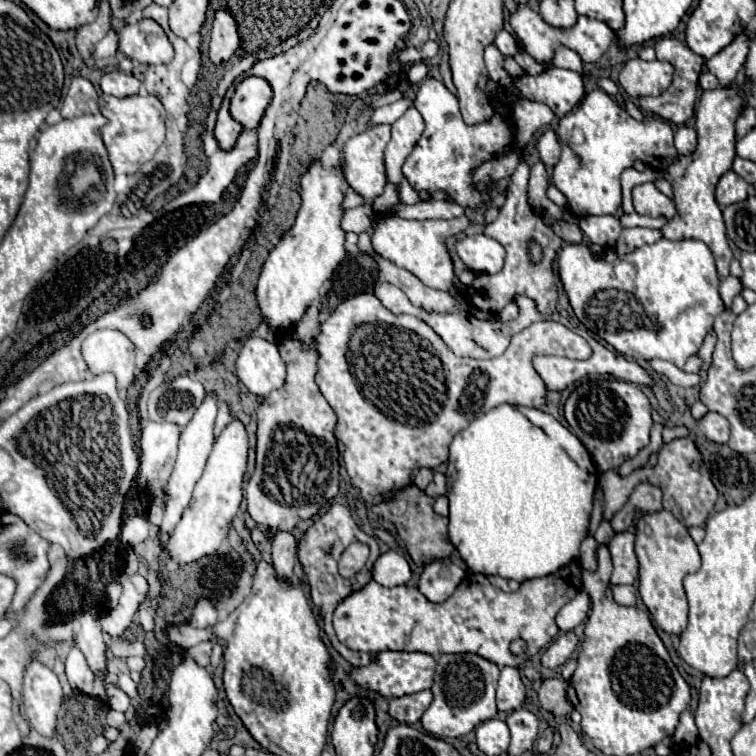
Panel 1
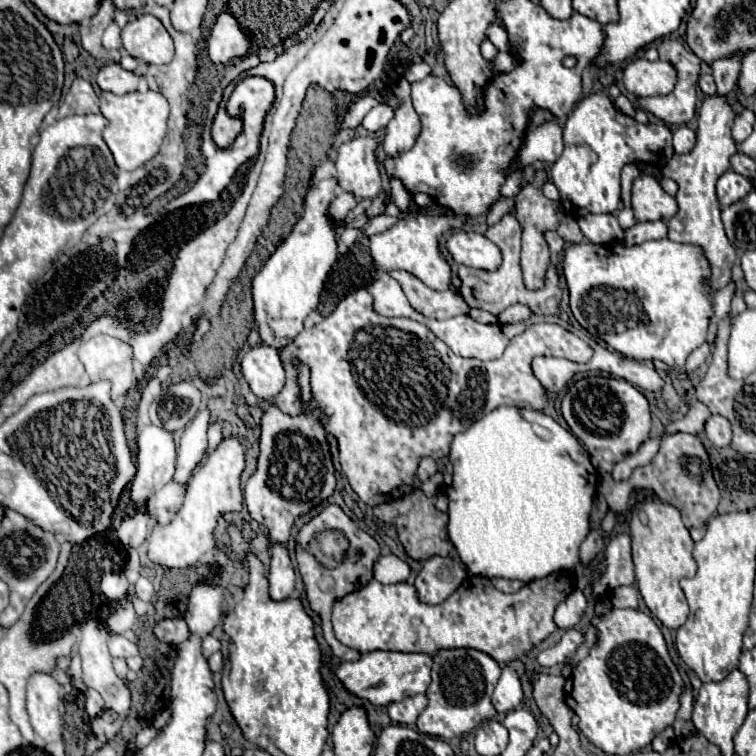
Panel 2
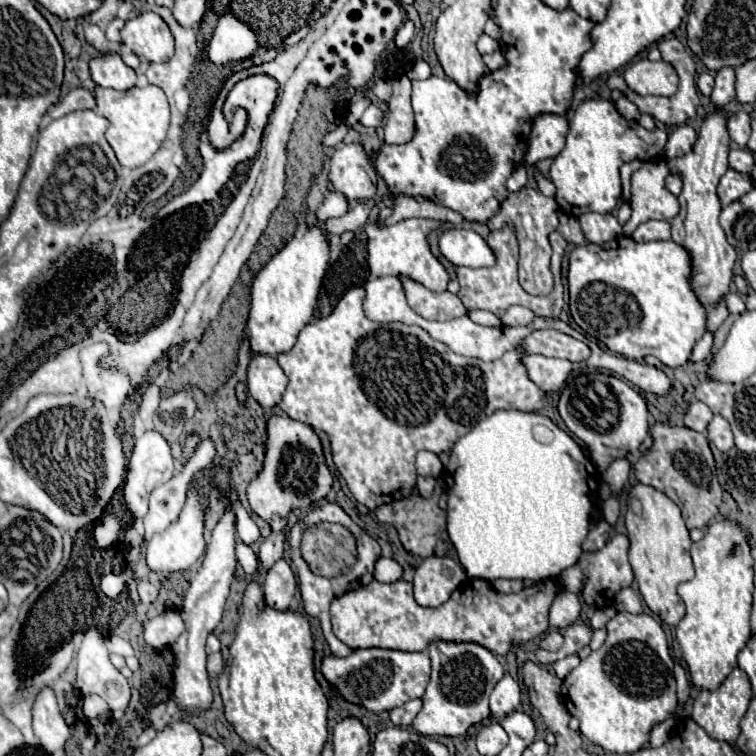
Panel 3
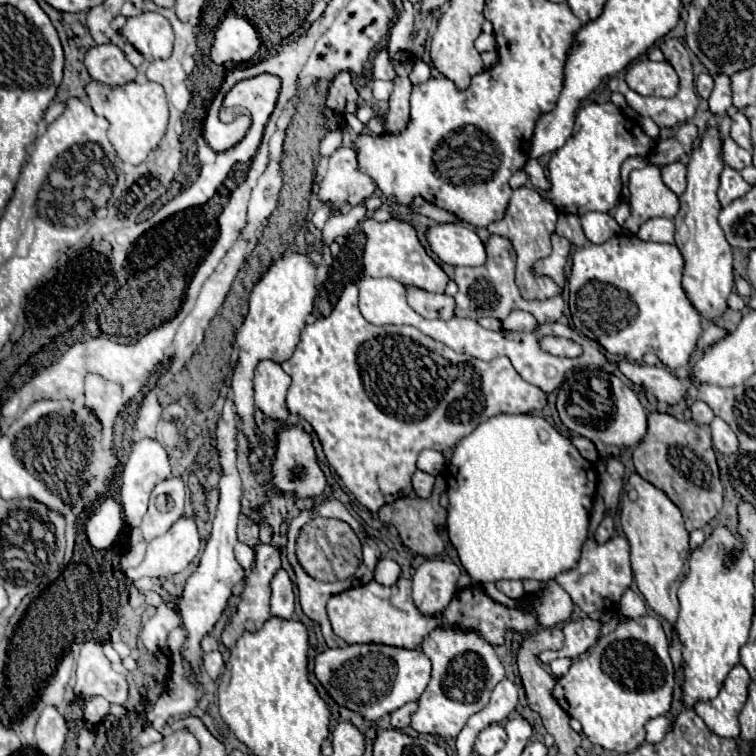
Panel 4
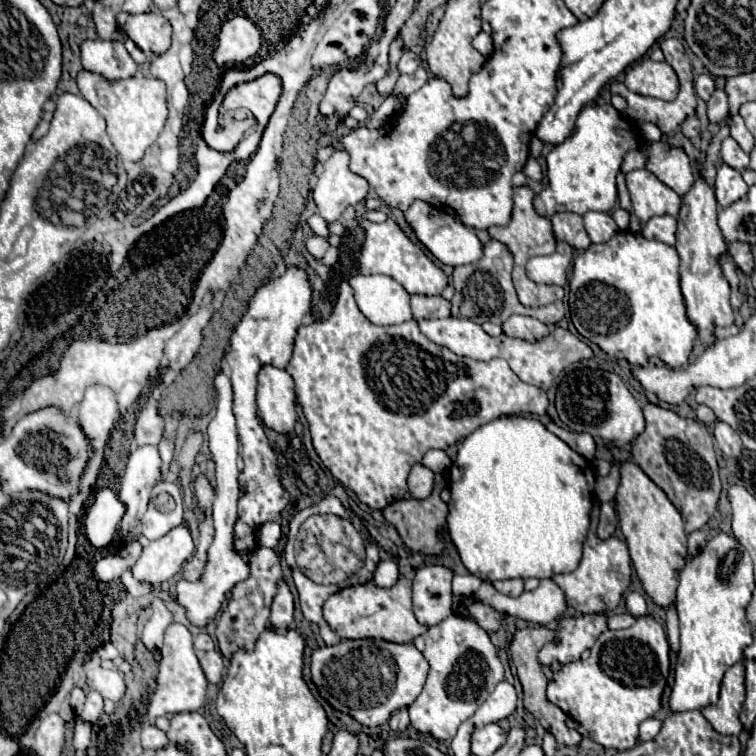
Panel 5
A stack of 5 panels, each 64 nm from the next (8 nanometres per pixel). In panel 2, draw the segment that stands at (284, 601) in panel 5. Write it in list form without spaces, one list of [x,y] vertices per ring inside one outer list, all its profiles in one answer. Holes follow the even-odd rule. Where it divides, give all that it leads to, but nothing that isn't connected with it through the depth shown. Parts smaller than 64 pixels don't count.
[[[278,544],[272,548],[272,562],[268,570],[268,592],[274,602],[288,600],[294,592],[294,566],[290,560],[288,544]]]

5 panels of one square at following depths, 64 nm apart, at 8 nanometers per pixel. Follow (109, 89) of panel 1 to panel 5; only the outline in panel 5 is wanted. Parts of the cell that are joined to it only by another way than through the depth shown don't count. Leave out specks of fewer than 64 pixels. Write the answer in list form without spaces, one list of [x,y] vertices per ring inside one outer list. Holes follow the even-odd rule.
[[[84,40],[80,44],[82,66],[102,74],[108,80],[120,80],[136,74],[138,64],[132,60],[124,42],[118,40]]]

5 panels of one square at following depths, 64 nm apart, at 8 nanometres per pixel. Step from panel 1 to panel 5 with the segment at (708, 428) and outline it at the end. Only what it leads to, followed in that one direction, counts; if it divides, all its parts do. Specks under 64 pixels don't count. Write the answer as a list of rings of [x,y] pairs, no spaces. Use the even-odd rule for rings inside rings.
[[[716,422],[714,424],[714,438],[718,448],[722,450],[724,456],[732,456],[732,458],[740,458],[742,456],[742,440],[740,436],[724,422]]]

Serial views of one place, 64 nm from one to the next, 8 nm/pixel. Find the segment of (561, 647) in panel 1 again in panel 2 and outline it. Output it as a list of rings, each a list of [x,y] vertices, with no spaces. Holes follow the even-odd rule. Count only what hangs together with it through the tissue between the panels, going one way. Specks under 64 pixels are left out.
[[[576,628],[566,630],[566,632],[562,634],[562,638],[560,638],[558,644],[554,644],[552,648],[546,648],[546,650],[542,650],[542,652],[538,654],[540,666],[544,666],[544,668],[562,666],[564,662],[568,662],[568,660],[574,656],[576,648],[578,648],[582,642],[584,642],[584,634],[582,634],[580,630],[576,630]]]

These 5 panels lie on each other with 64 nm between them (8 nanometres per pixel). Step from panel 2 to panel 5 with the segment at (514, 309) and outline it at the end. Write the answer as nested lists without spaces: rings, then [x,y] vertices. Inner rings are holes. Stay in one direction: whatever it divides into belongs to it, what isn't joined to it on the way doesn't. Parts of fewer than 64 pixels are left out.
[[[514,314],[514,316],[510,316],[510,318],[502,324],[502,332],[504,332],[506,336],[512,336],[512,338],[536,342],[536,340],[546,338],[546,336],[550,334],[550,326],[542,324],[542,322],[536,320],[536,318]]]

